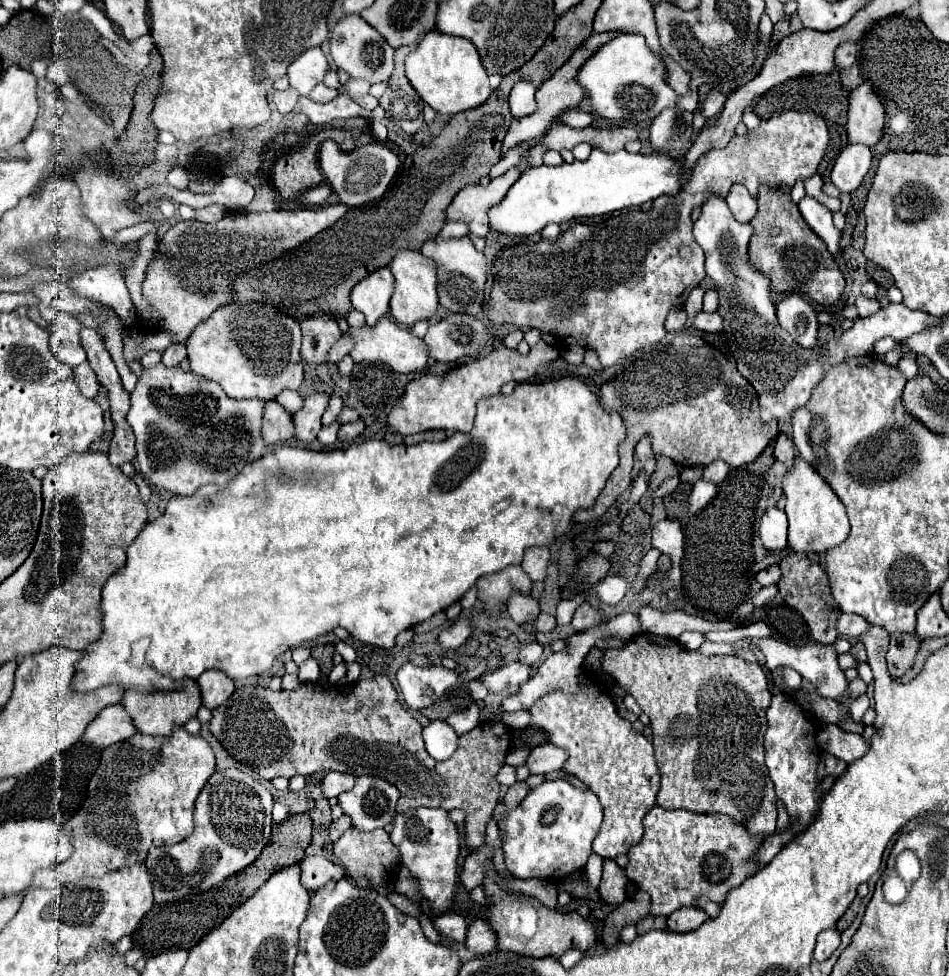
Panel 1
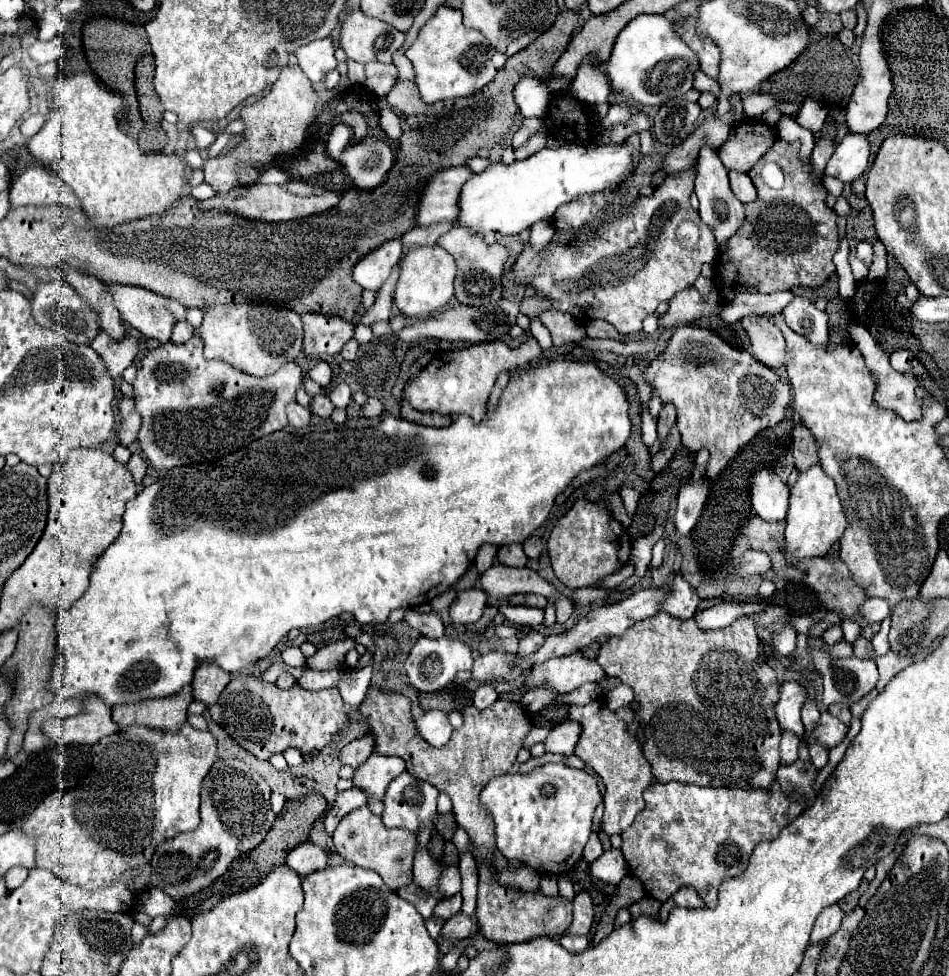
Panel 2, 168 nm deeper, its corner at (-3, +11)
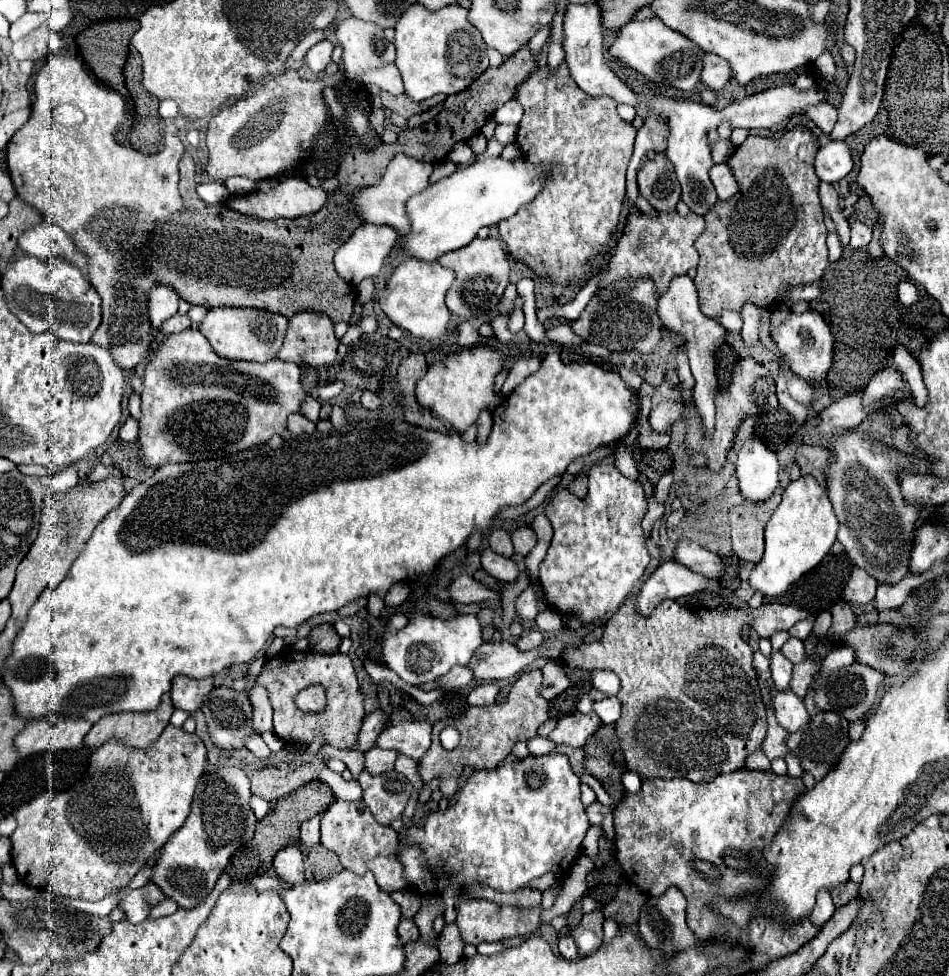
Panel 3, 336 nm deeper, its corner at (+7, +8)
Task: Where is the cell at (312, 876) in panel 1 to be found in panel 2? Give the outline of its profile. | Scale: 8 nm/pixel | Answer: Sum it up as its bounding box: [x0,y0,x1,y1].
[286,841,328,875]

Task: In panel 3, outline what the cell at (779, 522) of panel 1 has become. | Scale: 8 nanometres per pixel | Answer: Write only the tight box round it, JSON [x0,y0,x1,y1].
[736,440,778,504]

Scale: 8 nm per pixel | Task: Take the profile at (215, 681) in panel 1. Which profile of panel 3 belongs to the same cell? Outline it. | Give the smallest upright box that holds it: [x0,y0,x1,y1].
[172,676,214,712]

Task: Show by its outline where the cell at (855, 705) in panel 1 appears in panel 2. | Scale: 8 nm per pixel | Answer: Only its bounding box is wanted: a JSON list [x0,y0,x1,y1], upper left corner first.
[812,651,878,707]

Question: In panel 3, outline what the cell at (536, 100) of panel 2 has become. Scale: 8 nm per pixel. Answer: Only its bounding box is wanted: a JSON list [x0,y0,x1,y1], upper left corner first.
[494,98,524,124]

